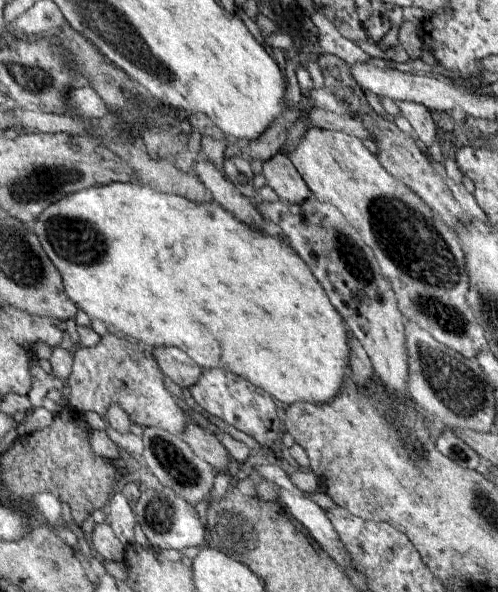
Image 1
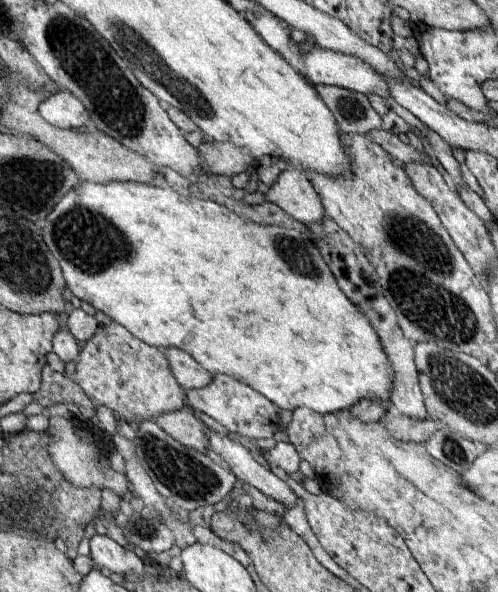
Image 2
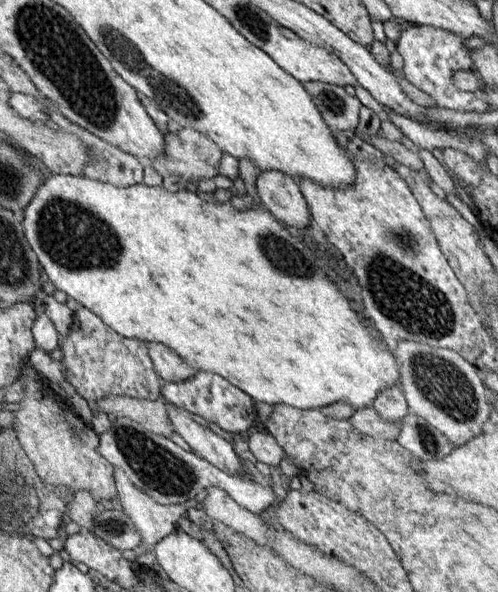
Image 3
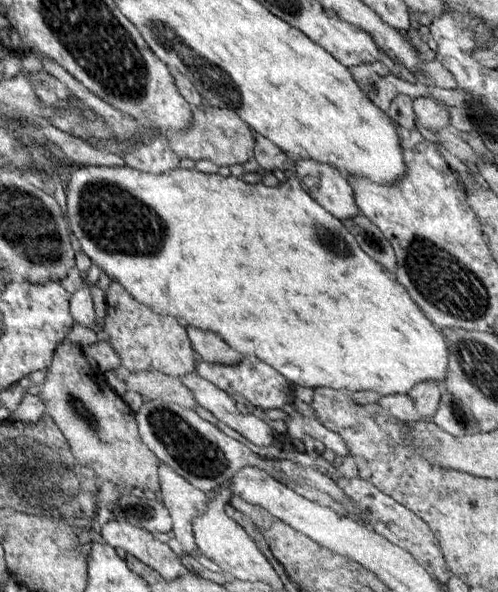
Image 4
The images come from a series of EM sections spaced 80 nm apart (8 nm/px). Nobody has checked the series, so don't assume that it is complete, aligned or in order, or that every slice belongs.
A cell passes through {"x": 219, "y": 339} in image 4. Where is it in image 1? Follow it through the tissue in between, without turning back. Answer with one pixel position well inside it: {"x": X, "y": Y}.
{"x": 180, "y": 367}

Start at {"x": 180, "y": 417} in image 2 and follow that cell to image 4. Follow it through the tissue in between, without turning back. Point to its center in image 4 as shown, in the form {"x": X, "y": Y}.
{"x": 155, "y": 385}

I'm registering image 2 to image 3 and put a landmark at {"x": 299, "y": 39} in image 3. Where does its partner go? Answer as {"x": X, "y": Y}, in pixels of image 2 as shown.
{"x": 321, "y": 45}

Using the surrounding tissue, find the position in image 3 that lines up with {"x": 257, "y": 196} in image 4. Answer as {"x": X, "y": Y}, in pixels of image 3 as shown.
{"x": 220, "y": 214}

